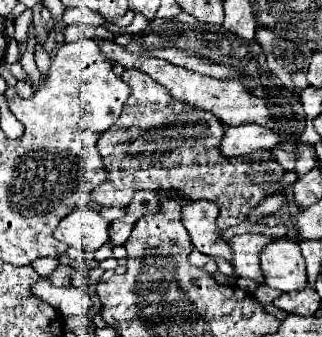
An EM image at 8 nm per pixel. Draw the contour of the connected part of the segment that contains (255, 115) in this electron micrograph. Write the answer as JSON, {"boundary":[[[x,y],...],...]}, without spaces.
{"boundary":[[[98,41],[102,53],[116,61],[116,63],[122,63],[126,69],[138,69],[138,71],[144,71],[146,75],[150,75],[156,83],[160,83],[162,87],[166,87],[176,99],[188,103],[188,105],[194,105],[194,107],[200,107],[200,109],[206,109],[206,111],[212,111],[216,117],[220,117],[220,121],[224,125],[244,125],[244,123],[256,123],[256,125],[264,125],[264,127],[274,127],[274,121],[272,121],[272,115],[268,113],[268,107],[264,103],[264,99],[252,95],[240,81],[220,81],[220,79],[214,79],[214,77],[208,77],[208,75],[202,75],[202,73],[196,73],[196,71],[190,71],[190,69],[184,69],[184,67],[176,67],[168,61],[162,61],[162,59],[154,59],[154,57],[142,57],[142,55],[136,55],[136,53],[128,53],[124,47],[112,43],[112,41]]]}

